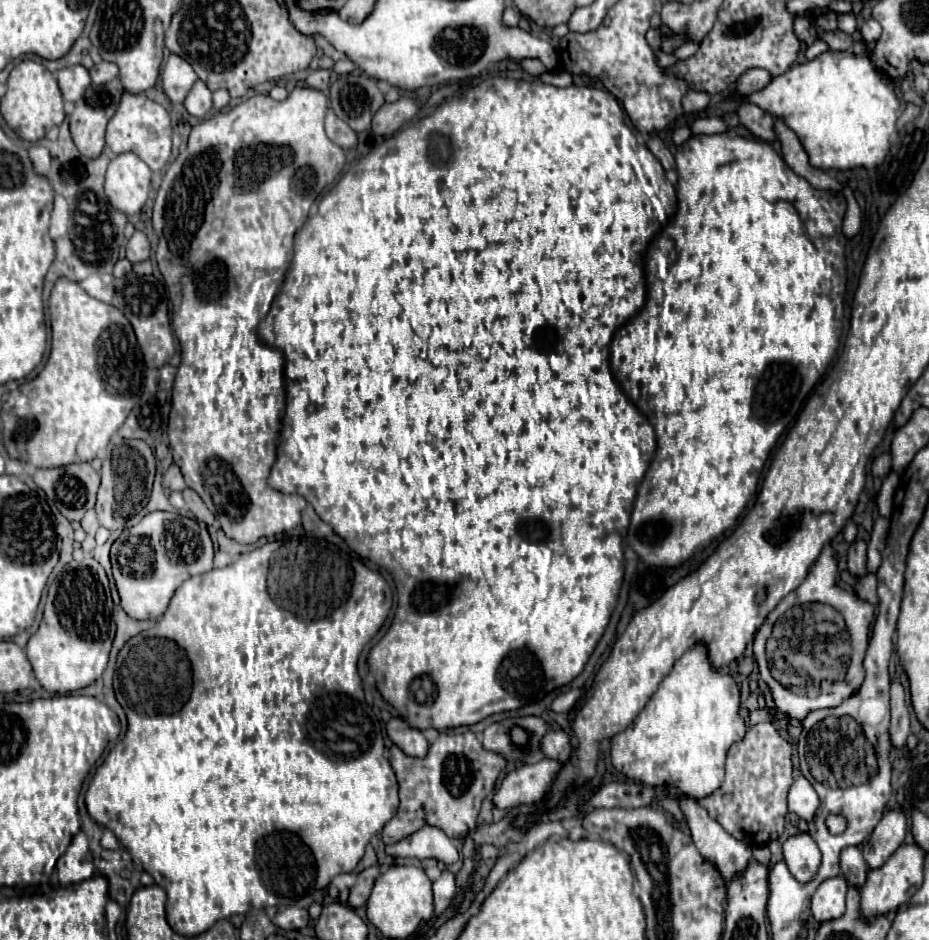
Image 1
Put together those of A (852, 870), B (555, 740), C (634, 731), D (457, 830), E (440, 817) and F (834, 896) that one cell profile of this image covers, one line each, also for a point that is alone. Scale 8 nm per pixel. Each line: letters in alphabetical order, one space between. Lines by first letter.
A
B
C
D E
F

